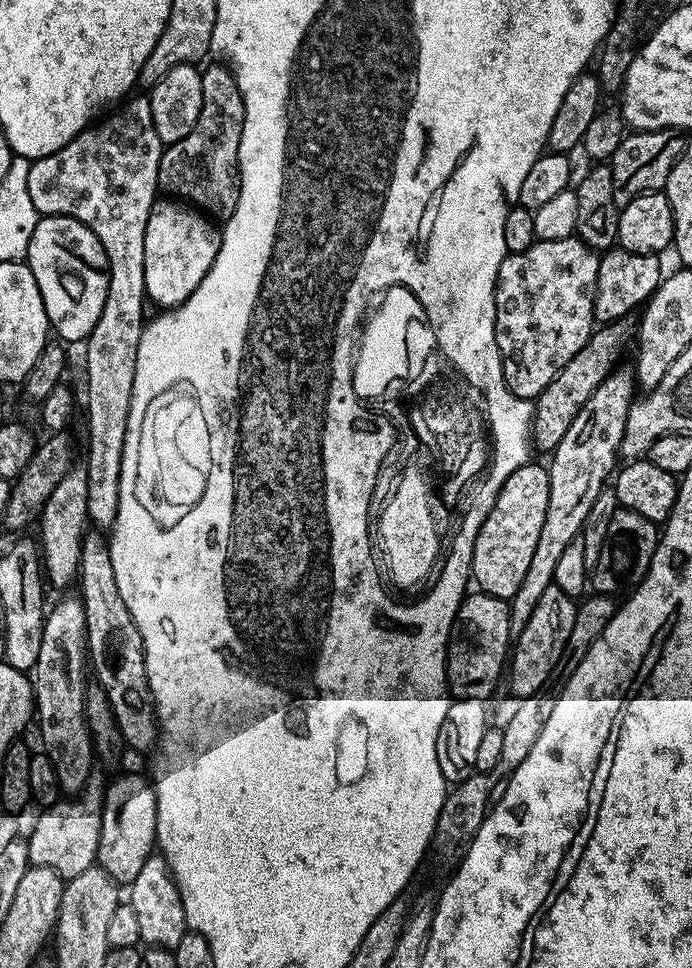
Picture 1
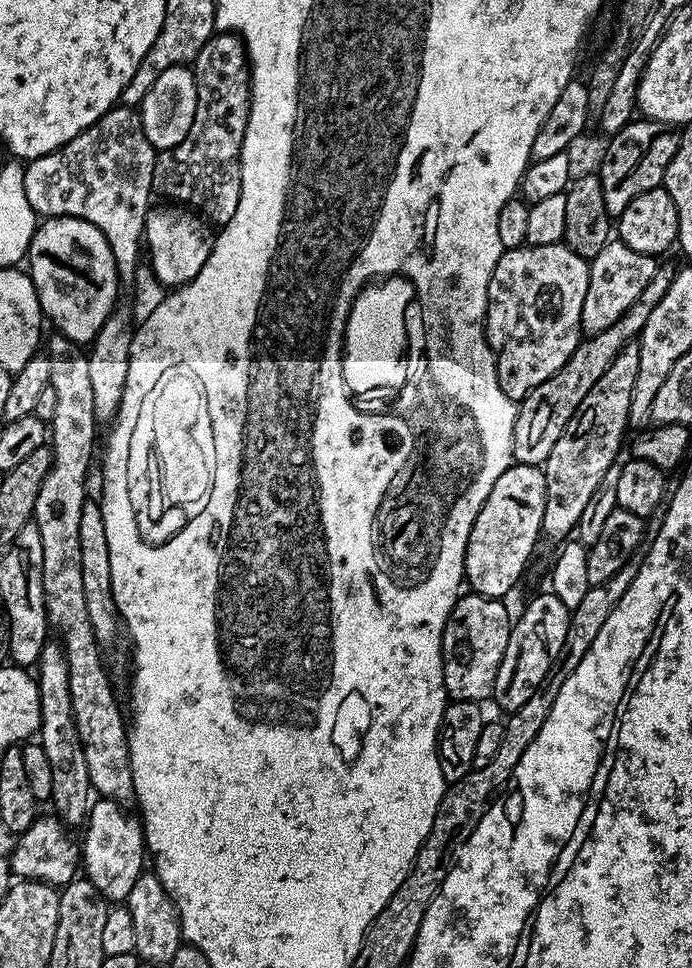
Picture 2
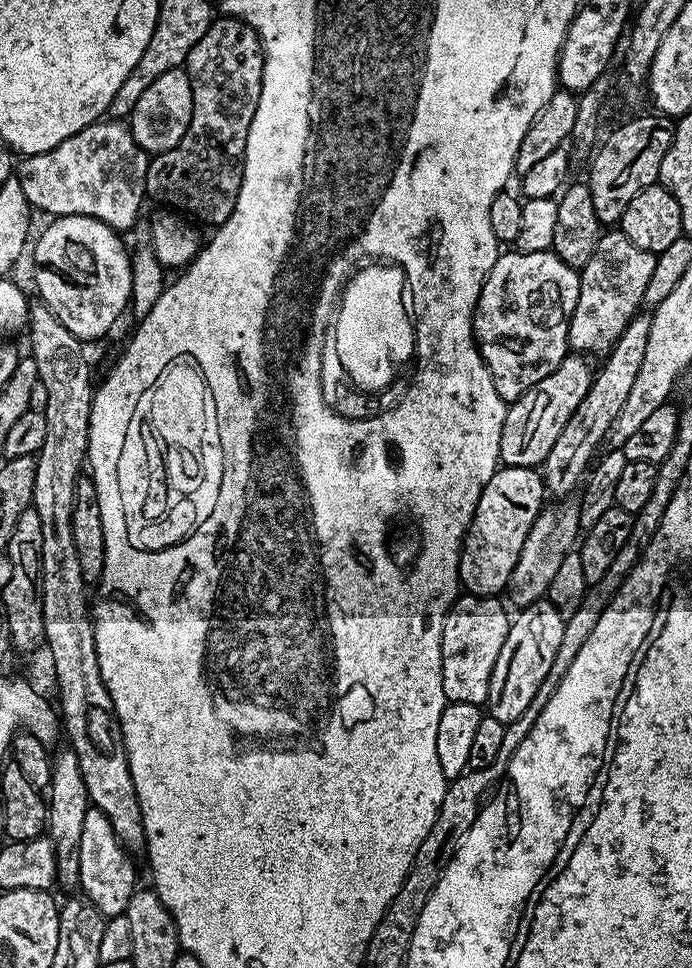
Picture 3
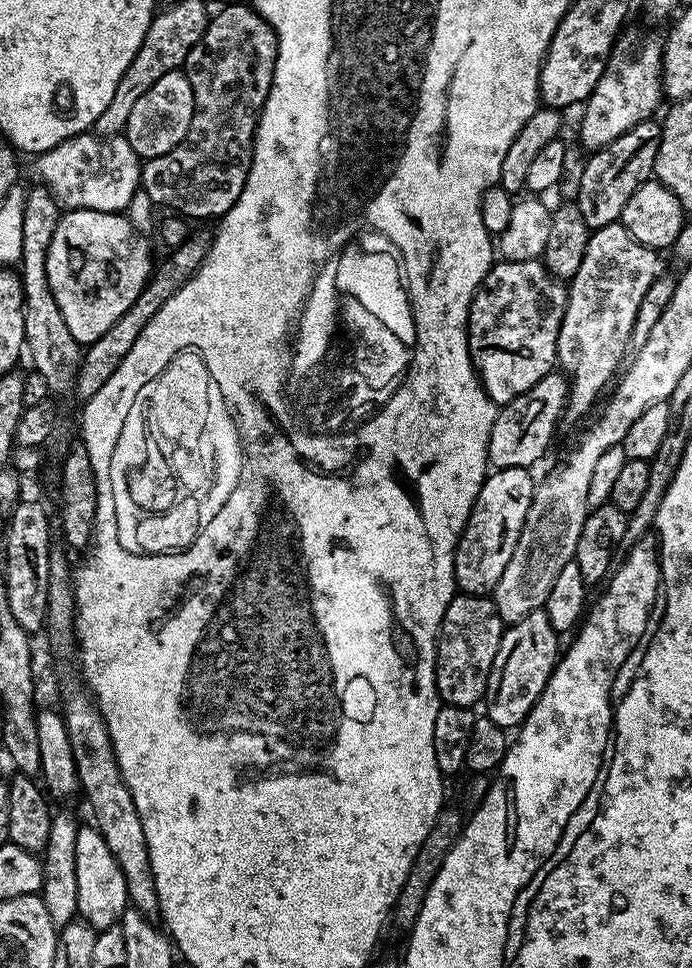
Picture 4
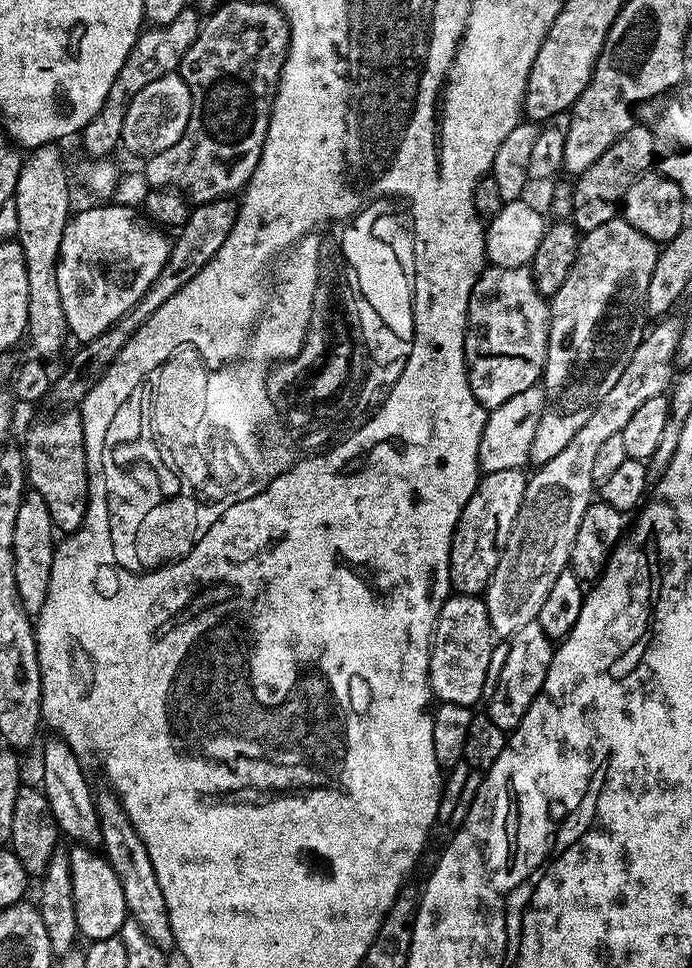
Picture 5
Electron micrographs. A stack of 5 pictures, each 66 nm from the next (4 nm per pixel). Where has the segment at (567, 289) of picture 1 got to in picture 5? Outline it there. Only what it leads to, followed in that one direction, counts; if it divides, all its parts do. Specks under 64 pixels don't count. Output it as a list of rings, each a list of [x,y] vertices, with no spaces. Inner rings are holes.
[[[485,267],[478,282],[470,290],[468,325],[464,331],[464,362],[468,365],[468,385],[485,410],[502,406],[514,394],[537,387],[544,375],[544,359],[548,353],[548,324],[552,321],[549,301],[534,286],[531,267]]]

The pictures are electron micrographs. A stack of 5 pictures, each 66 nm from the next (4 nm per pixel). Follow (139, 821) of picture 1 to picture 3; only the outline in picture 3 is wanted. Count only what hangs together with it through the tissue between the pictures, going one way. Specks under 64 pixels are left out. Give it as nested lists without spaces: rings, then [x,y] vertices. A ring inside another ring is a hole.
[[[90,806],[82,821],[82,842],[78,846],[79,891],[106,918],[124,915],[130,898],[138,891],[132,860],[133,857],[118,842],[114,826],[110,826],[110,818],[106,818],[102,810]]]

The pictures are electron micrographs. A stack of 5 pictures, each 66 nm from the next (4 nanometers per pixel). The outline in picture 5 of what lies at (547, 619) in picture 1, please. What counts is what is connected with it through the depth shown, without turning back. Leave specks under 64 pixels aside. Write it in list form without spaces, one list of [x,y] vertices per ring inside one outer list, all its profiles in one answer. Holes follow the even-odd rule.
[[[537,620],[522,626],[522,630],[514,630],[514,634],[503,637],[493,647],[490,670],[486,670],[482,712],[505,734],[512,733],[519,726],[526,710],[530,710],[534,698],[542,690],[553,651],[554,642]]]

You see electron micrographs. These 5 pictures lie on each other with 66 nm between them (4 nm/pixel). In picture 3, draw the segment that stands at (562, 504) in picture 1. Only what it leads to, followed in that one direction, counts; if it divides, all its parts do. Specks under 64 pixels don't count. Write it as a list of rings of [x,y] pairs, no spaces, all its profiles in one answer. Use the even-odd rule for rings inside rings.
[[[637,314],[631,322],[622,330],[618,342],[604,357],[604,365],[595,369],[592,385],[582,398],[578,410],[566,422],[562,434],[558,434],[558,442],[550,449],[550,454],[544,459],[542,475],[545,489],[560,498],[568,498],[572,491],[581,487],[582,481],[589,475],[598,453],[608,439],[608,431],[618,418],[618,413],[626,403],[630,390],[634,387],[634,378],[638,378],[638,370],[642,370],[642,358],[646,354],[646,341],[650,339],[651,315]]]

